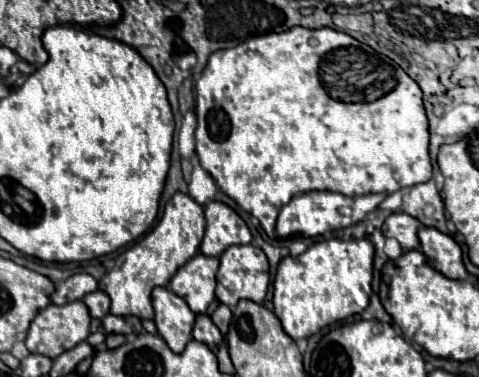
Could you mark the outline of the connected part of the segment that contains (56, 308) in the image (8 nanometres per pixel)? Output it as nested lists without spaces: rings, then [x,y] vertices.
[[[83,301],[67,303],[67,305],[47,305],[31,321],[25,345],[27,345],[29,353],[39,353],[39,355],[45,355],[49,359],[55,359],[63,351],[73,349],[77,343],[85,341],[89,337],[89,325],[91,325],[91,317],[89,317],[89,311],[87,311]]]

